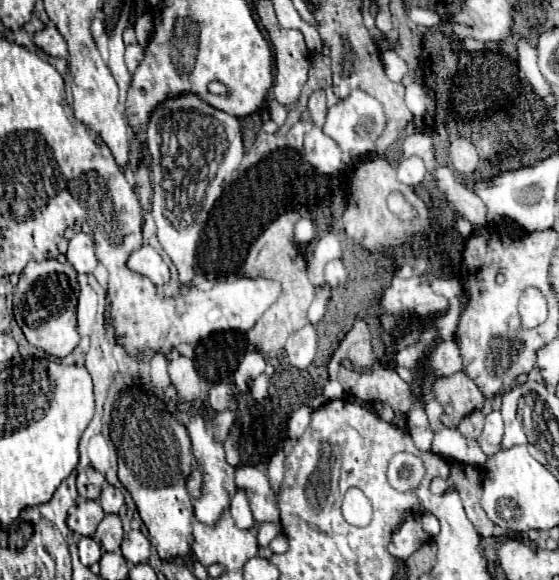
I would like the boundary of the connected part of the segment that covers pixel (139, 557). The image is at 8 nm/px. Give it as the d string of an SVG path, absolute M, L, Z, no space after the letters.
M132 530L124 536L122 554L132 564L144 564L150 556L150 540L140 530Z

